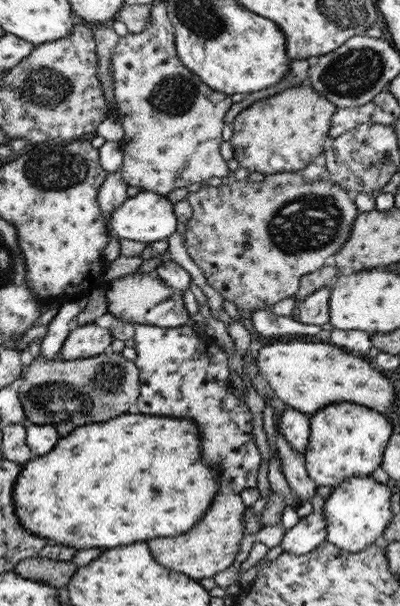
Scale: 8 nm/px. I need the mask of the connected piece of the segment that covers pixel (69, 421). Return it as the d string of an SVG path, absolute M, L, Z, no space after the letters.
M39 353L35 361L27 363L28 367L22 371L20 381L24 381L18 388L17 399L20 401L27 423L52 426L59 437L66 437L72 429L90 423L100 423L106 419L116 418L133 410L139 399L138 383L139 368L121 357L121 354L95 355L87 359L67 361L61 357L52 362L45 361Z

